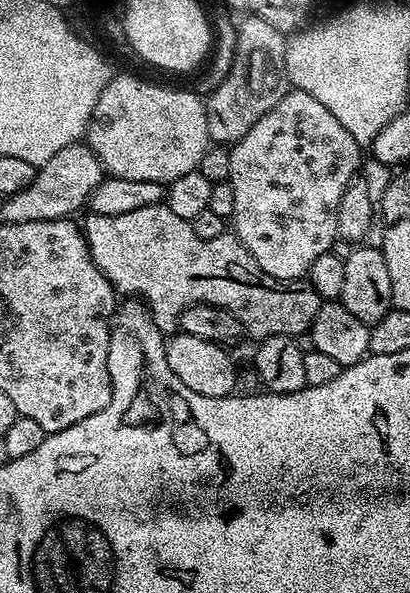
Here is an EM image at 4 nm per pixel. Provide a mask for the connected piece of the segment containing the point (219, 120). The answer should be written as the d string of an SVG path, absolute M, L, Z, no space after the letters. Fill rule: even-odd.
M245 17L238 28L236 52L226 78L207 97L207 130L209 139L220 146L230 146L250 130L262 116L277 104L287 91L285 50L287 37L265 19Z

